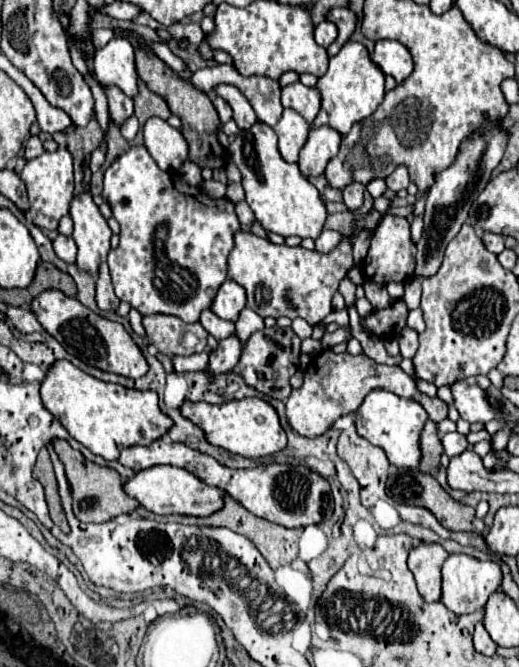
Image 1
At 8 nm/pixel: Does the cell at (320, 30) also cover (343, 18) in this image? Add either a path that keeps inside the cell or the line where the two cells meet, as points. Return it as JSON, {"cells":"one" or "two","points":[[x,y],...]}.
{"cells":"two","points":[[326,20],[333,22],[338,29],[338,38],[328,48],[326,48]]}

